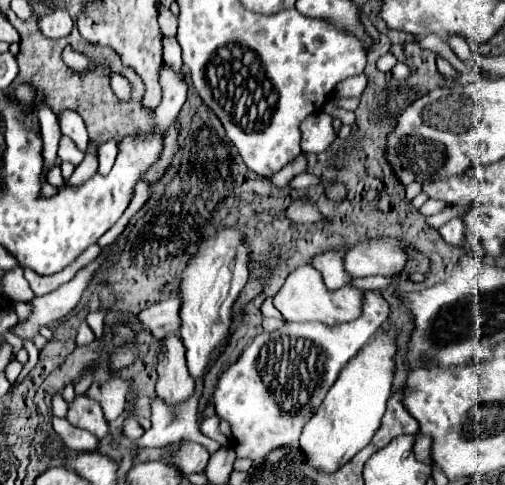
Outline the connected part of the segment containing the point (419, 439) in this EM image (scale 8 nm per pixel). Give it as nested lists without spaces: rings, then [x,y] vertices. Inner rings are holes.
[[[416,436],[416,442],[414,442],[414,456],[420,460],[420,462],[432,462],[430,460],[430,438],[426,436]]]

